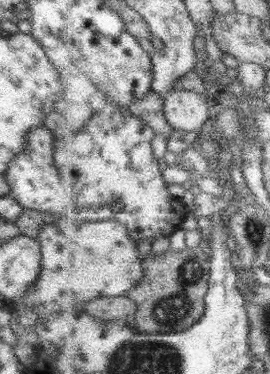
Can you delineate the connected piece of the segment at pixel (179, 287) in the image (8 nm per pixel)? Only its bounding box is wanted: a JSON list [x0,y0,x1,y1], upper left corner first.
[128,245,209,334]

